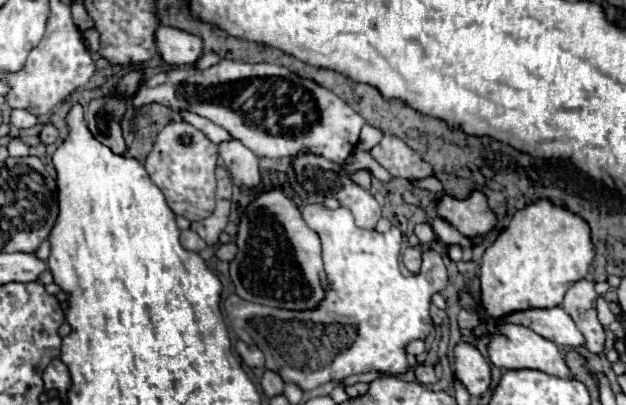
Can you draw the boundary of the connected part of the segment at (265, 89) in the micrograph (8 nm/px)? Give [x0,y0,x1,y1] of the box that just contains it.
[132,60,366,166]

